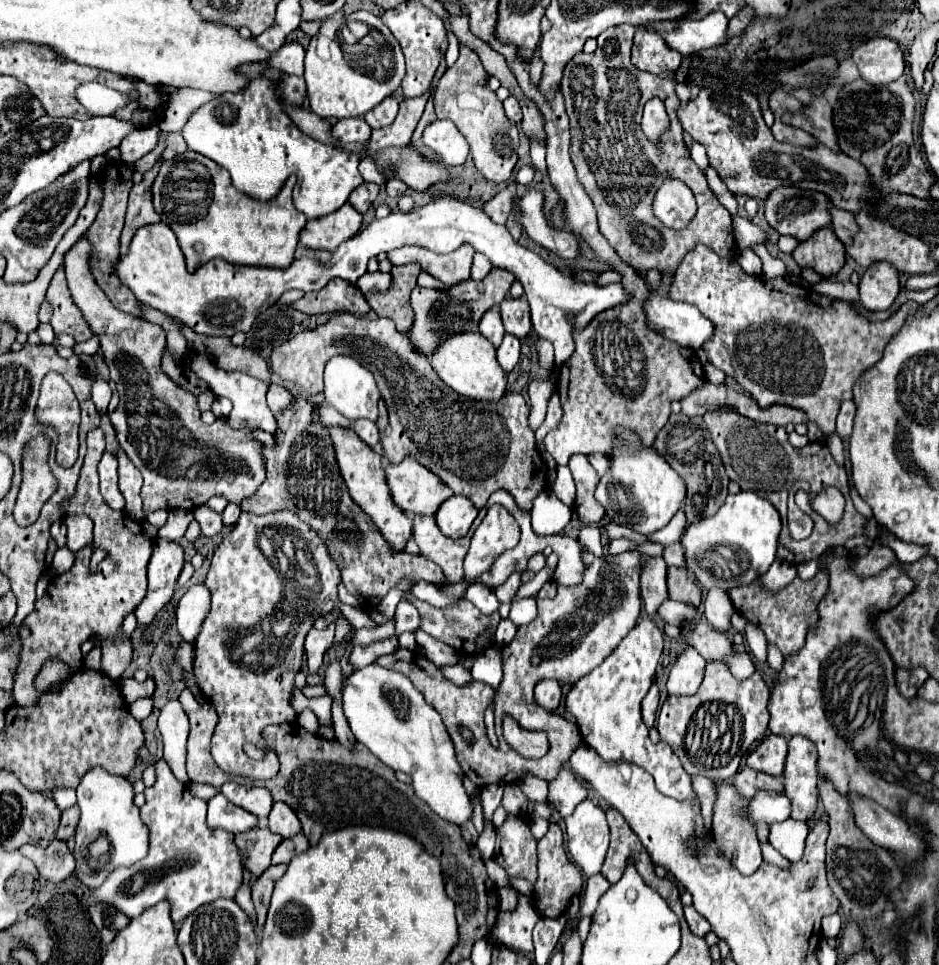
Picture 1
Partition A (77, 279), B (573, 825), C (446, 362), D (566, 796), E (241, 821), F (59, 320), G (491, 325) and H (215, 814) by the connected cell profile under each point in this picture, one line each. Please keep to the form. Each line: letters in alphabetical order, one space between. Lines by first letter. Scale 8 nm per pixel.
A
B
C
D
E H
F
G

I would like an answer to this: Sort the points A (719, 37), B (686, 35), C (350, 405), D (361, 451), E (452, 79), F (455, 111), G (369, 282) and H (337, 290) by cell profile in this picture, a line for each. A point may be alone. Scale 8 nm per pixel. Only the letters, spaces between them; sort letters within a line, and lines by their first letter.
A B
C
D
E F
G
H

